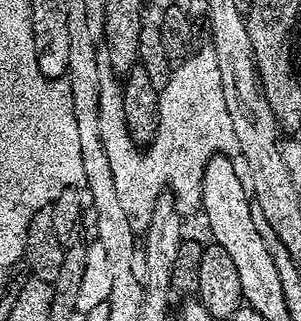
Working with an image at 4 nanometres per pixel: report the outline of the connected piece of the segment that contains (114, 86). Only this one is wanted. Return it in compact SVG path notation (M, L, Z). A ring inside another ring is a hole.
M204 46L199 53L188 55L182 62L176 63L171 70L171 77L169 82L159 93L159 129L155 131L153 139L142 148L135 143L135 139L129 134L129 130L125 126L125 110L123 109L123 84L120 77L112 73L110 67L100 67L99 73L101 74L101 86L99 87L99 133L103 139L103 144L107 148L109 154L109 166L113 170L113 182L117 184L117 194L121 198L121 206L125 209L125 214L129 217L129 226L136 234L146 233L147 229L151 226L151 216L155 212L155 204L164 195L163 187L168 184L171 187L170 195L173 197L173 204L180 213L186 214L200 207L203 203L203 171L205 166L210 162L215 155L222 153L224 150L231 150L236 147L235 135L233 134L233 121L229 118L229 110L225 110L225 90L221 90L221 69L217 66L217 54L214 48Z

